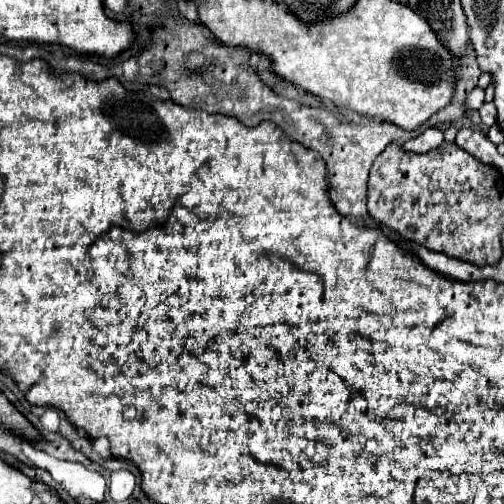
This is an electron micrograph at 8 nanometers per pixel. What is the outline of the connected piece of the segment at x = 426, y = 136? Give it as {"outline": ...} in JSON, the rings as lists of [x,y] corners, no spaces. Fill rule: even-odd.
{"outline":[[[430,128],[430,130],[424,130],[416,140],[408,140],[402,148],[412,152],[430,152],[438,148],[442,142],[444,142],[444,132],[438,128]]]}

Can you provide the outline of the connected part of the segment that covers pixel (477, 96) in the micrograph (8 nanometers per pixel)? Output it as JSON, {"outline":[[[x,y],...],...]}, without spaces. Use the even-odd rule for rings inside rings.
{"outline":[[[476,86],[476,88],[468,94],[468,98],[466,98],[466,108],[468,108],[468,110],[478,110],[478,108],[482,106],[482,102],[484,102],[484,88]]]}

